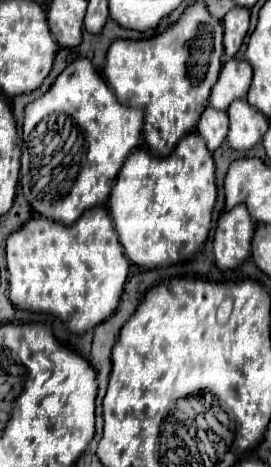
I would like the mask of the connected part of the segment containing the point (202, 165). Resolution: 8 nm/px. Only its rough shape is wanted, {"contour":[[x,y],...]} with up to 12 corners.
{"contour":[[198,133],[130,153],[108,209],[130,263],[194,259],[216,179]]}

